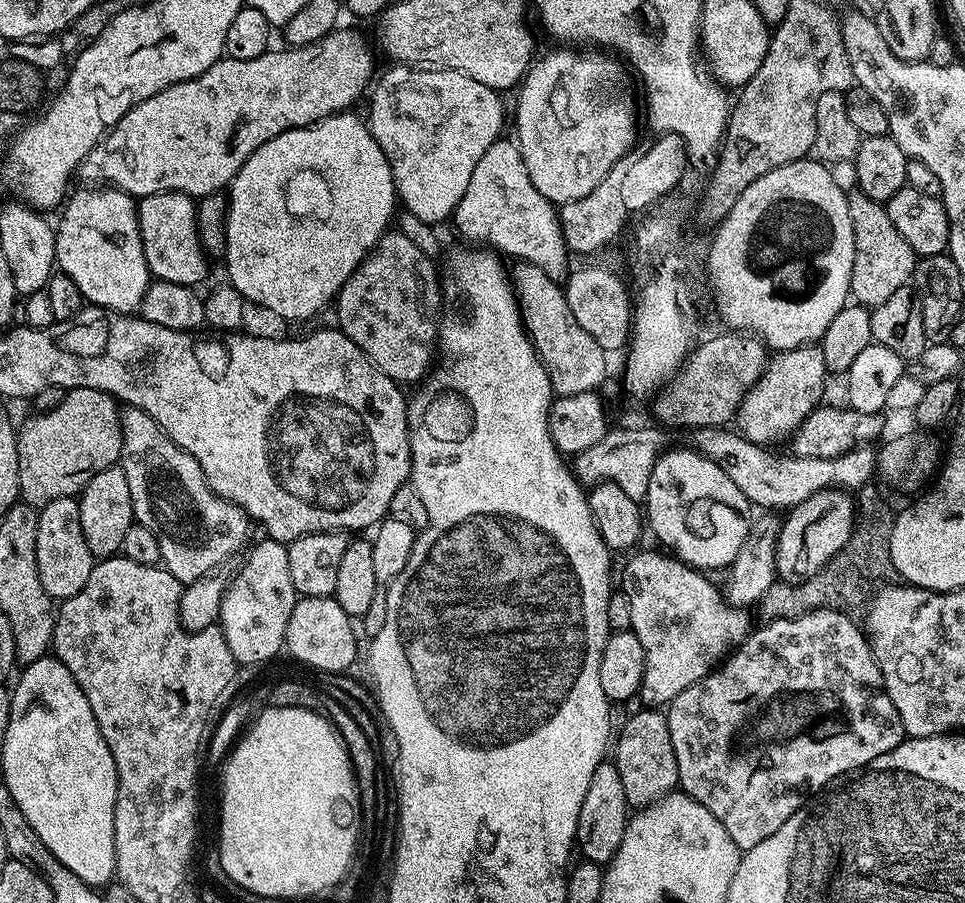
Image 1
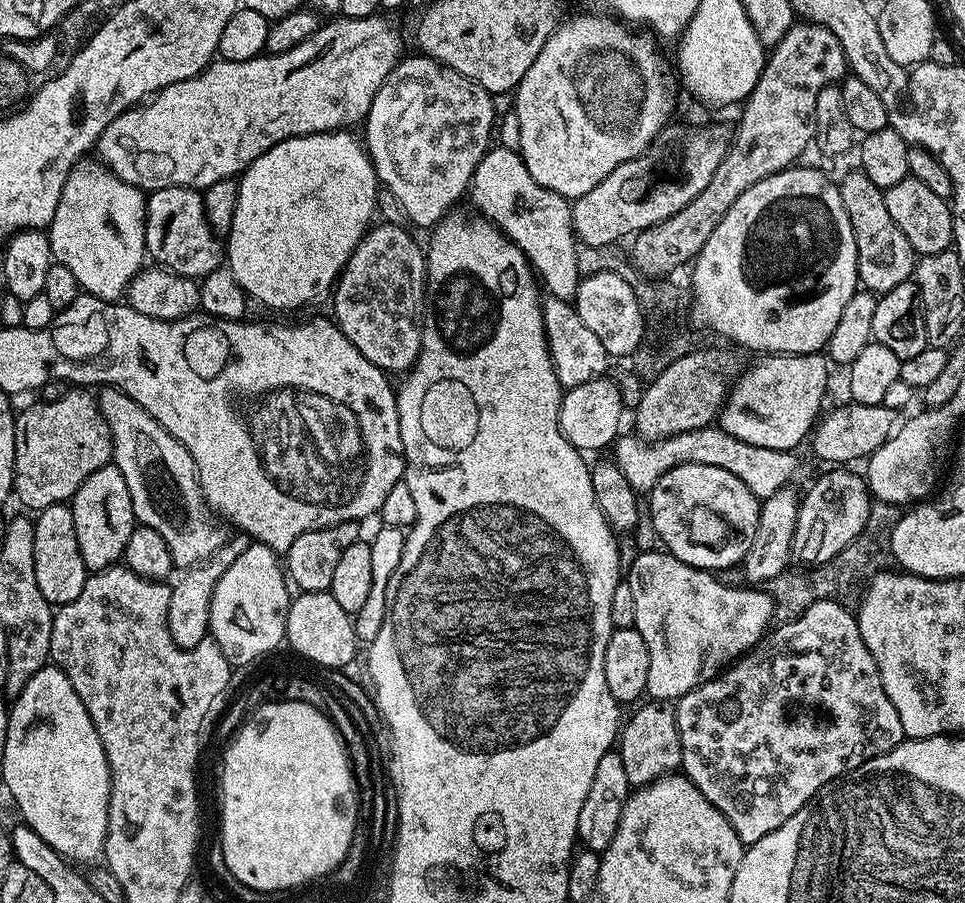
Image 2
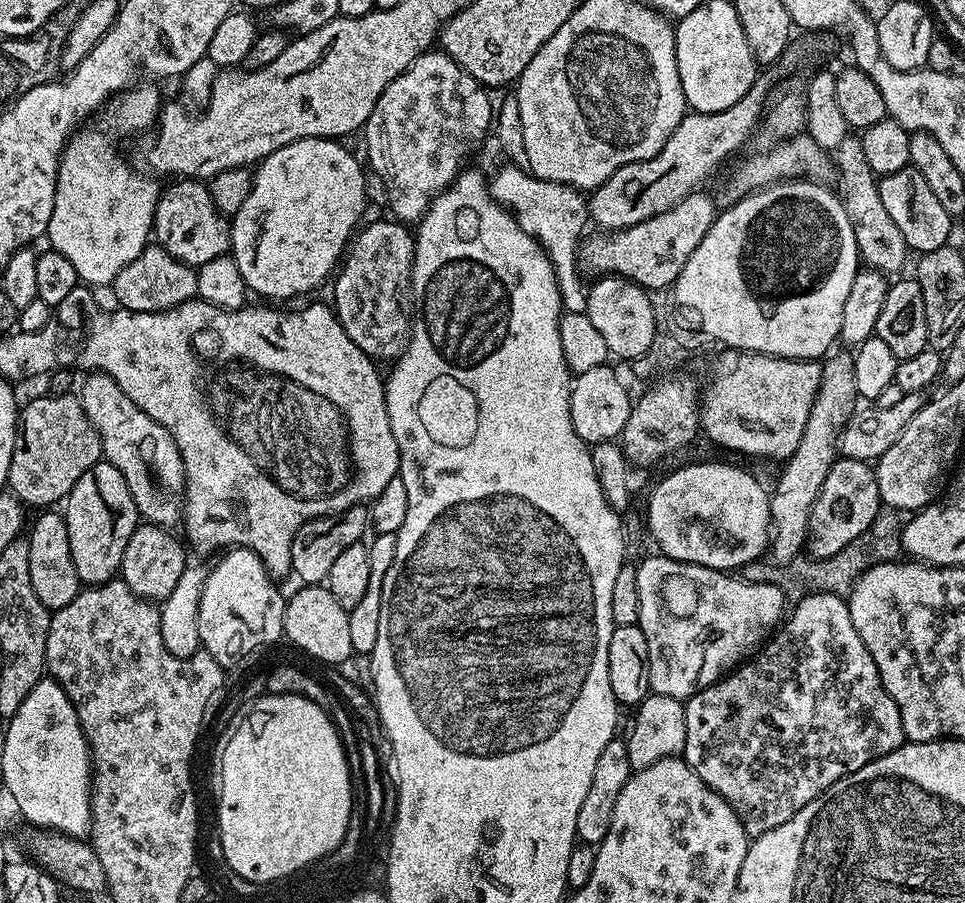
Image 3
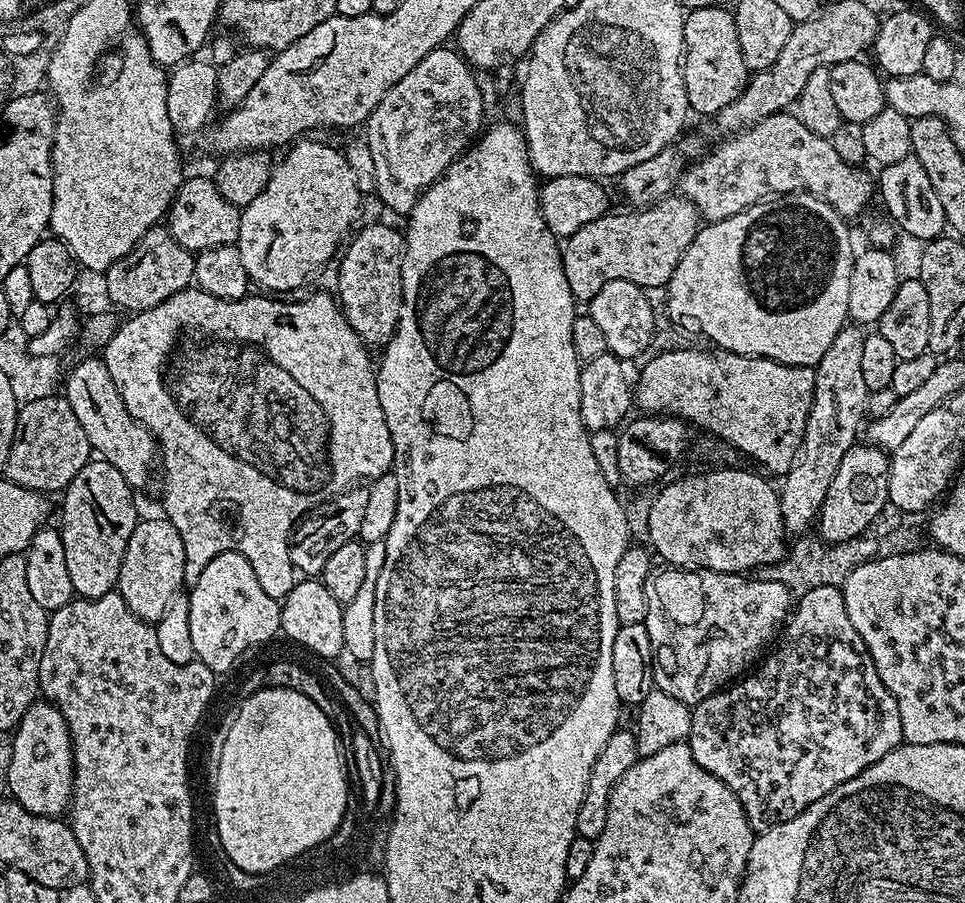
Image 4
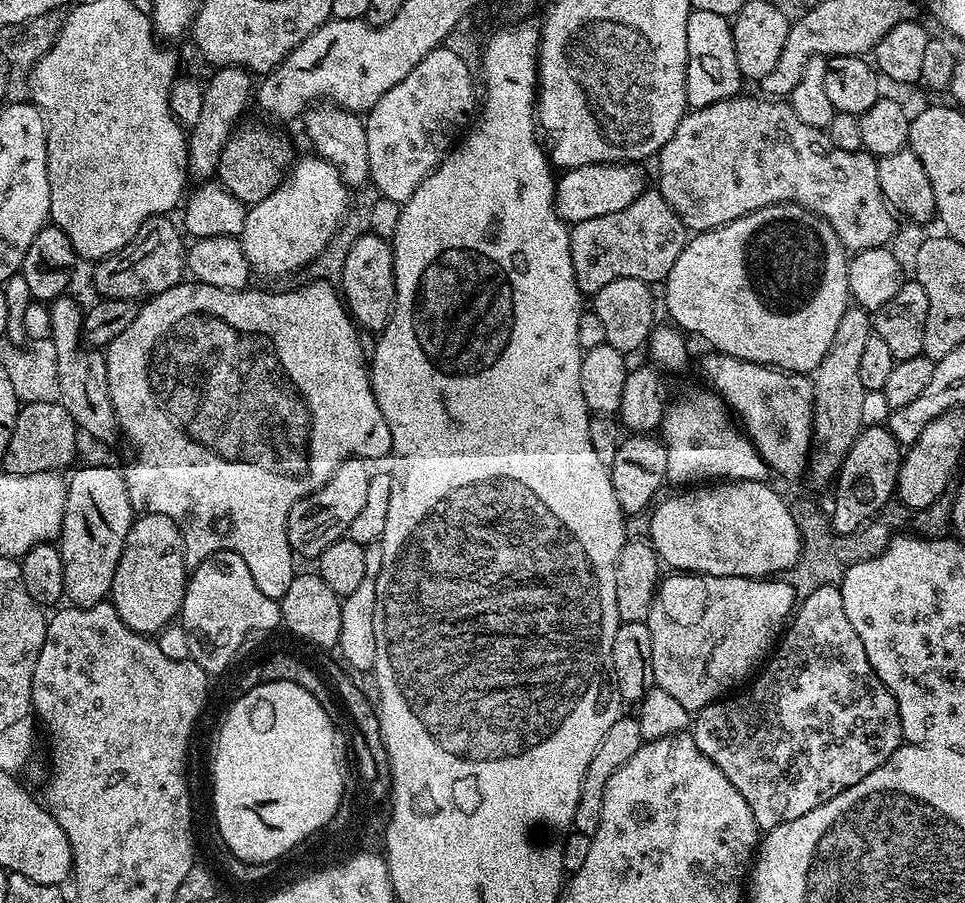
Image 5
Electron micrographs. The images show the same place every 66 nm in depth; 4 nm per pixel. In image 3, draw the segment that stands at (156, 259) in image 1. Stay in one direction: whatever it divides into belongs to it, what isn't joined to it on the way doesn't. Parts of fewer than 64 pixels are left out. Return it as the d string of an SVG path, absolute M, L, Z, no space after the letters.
M180 178L161 191L160 201L154 210L152 230L155 243L189 268L198 269L213 258L227 256L232 247L229 217L214 206L207 183L198 180Z

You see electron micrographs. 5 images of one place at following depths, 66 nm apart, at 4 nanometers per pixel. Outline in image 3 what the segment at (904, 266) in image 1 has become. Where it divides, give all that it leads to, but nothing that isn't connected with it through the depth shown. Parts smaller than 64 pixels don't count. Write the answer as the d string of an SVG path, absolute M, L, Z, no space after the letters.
M850 134L838 142L834 150L834 168L848 187L848 196L843 197L844 209L852 223L856 249L860 251L861 261L867 267L875 268L885 274L893 274L910 257L910 249L902 230L886 214L886 206L882 206L882 198L878 194L878 177L870 170L870 162L866 162L866 153L862 150L860 136Z

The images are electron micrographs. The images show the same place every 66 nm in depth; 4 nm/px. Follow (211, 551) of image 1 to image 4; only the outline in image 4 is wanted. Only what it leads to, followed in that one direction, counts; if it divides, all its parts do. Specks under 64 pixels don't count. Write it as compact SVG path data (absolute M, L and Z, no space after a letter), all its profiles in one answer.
M88 359L92 360L78 361L72 373L67 373L62 394L70 402L70 410L74 410L86 438L90 438L93 453L110 462L133 490L140 490L152 472L152 463L157 463L158 441L146 425L138 423L126 410L126 402L122 402L122 394L118 394L118 386L114 386L114 378L110 378L103 359Z

